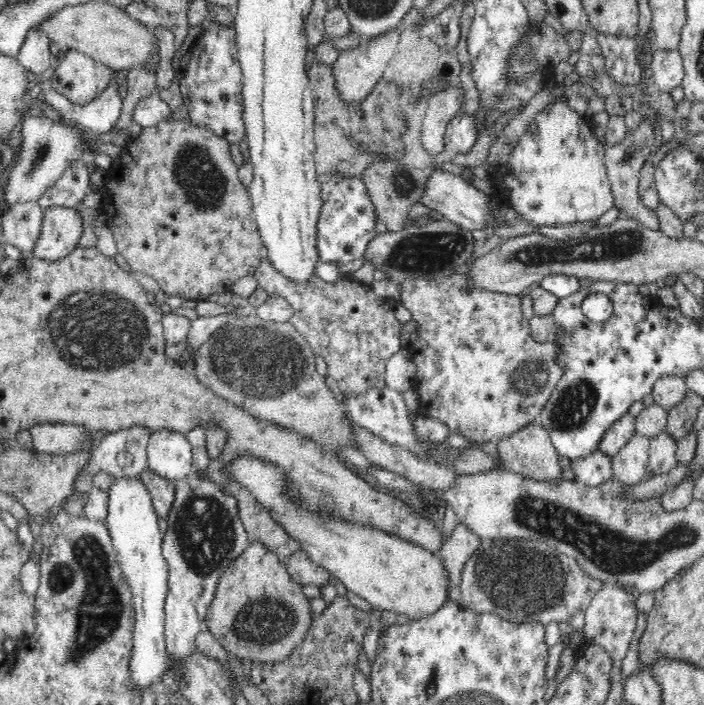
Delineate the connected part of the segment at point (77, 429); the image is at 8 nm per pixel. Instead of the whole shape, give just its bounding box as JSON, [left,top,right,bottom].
[28,424,85,451]

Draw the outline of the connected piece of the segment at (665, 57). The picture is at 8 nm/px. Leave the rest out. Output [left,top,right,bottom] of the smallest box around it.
[650,48,684,93]

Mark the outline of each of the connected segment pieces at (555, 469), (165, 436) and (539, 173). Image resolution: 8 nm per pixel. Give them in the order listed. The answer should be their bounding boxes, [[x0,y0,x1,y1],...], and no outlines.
[[497,421,562,480],[147,430,193,481],[494,99,615,227]]

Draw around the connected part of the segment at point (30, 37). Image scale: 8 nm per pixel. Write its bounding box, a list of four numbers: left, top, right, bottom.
[16,26,52,75]

